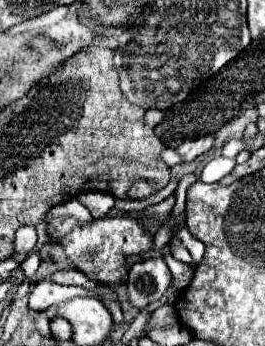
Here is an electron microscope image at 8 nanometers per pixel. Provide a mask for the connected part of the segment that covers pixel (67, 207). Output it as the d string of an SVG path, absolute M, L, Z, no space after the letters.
M77 198L69 200L69 202L63 202L63 204L55 206L55 208L51 208L51 210L49 210L49 218L45 220L45 224L49 224L49 220L55 218L55 216L75 216L75 218L79 218L79 220L83 220L83 222L89 222L89 220L91 220L89 210L87 210Z

